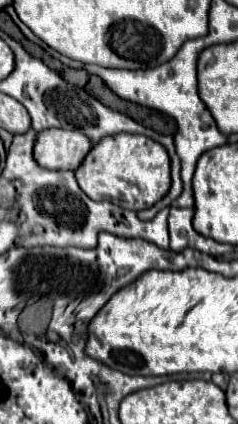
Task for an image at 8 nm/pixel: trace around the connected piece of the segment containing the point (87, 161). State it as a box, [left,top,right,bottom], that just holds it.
[76,134,170,210]

